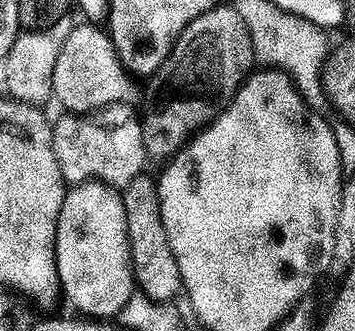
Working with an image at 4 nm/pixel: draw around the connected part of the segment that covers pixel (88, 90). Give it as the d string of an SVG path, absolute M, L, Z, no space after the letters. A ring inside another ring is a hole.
M88 22L72 27L58 54L53 72L52 95L64 111L84 116L124 101L128 97L128 81L129 76L116 56L110 35L104 29Z

